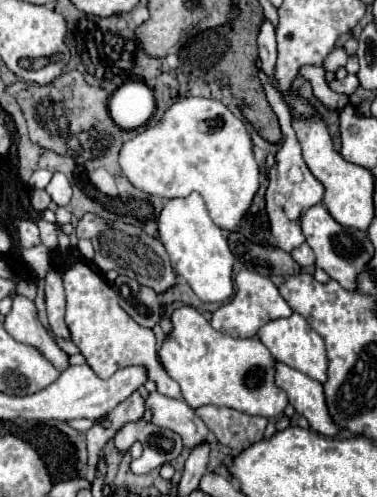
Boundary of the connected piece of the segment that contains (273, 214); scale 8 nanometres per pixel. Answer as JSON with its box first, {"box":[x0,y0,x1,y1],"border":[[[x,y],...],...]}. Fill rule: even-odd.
{"box":[259,71,325,251],"border":[[[259,71],[259,79],[265,87],[265,93],[267,93],[267,99],[273,107],[273,111],[277,113],[279,117],[279,123],[281,123],[281,131],[285,133],[285,141],[277,153],[277,163],[271,167],[271,171],[268,173],[269,185],[266,190],[266,212],[270,222],[271,241],[283,251],[293,251],[297,245],[301,245],[305,241],[305,235],[301,231],[301,215],[323,201],[323,193],[325,193],[325,187],[321,181],[317,181],[317,177],[309,171],[309,167],[305,165],[303,161],[303,155],[301,155],[301,147],[295,139],[295,131],[293,131],[293,125],[291,125],[291,117],[289,117],[289,111],[287,107],[283,105],[281,101],[281,95],[273,89],[273,85],[269,83],[267,75],[263,71]]]}

